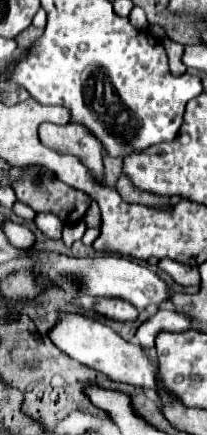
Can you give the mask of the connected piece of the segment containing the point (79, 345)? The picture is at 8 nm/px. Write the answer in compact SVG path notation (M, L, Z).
M65 314L63 320L49 332L49 338L69 358L73 358L79 364L89 366L97 372L103 372L105 376L109 376L115 382L133 384L133 386L143 388L143 390L147 390L147 388L157 390L157 386L159 386L157 384L157 366L143 352L143 348L137 346L137 344L125 342L115 330L111 330L109 326L103 326L97 320L77 316L77 314Z

